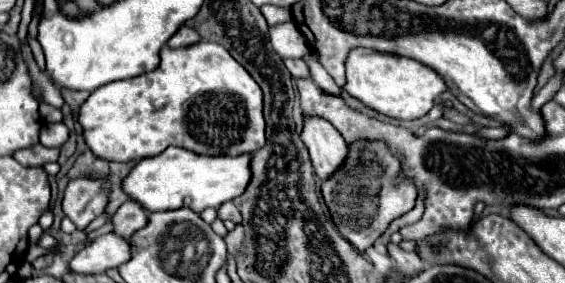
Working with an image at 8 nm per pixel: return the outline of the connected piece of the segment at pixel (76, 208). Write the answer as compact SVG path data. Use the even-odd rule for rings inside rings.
M76 177L76 179L70 179L64 191L62 211L78 229L84 229L88 223L92 223L98 215L106 211L108 201L110 201L108 179Z

